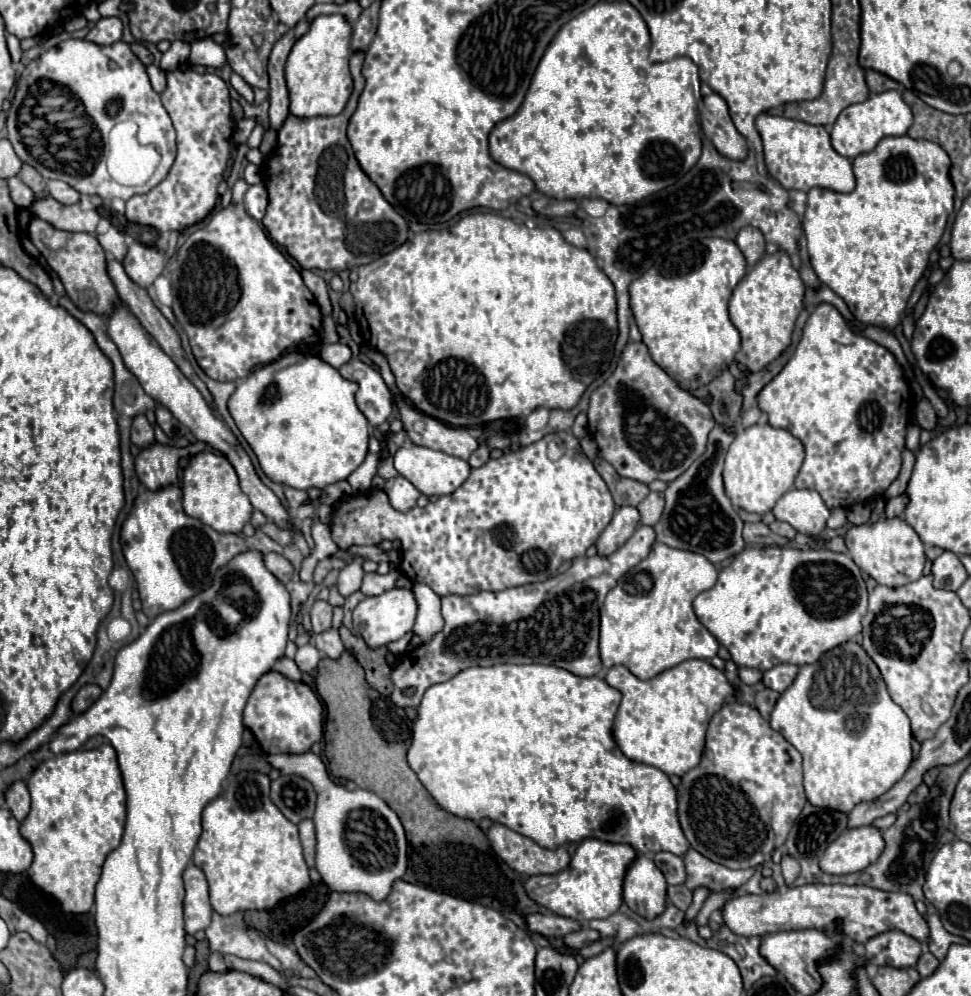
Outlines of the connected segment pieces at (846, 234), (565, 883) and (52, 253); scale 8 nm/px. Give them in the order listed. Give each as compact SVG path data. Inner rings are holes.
M909 136L883 138L875 150L859 154L853 160L857 180L853 192L837 194L825 188L809 190L803 232L811 266L819 282L845 300L857 322L885 330L893 330L901 322L913 286L927 268L929 252L941 240L947 218L954 211L954 187L949 180L949 166L949 156L939 144L913 140Z
M587 838L579 844L577 852L563 872L551 876L529 876L523 880L523 888L531 900L559 916L567 916L577 922L609 918L615 914L615 910L619 910L623 902L623 874L633 860L635 850L631 846Z
M37 216L29 222L27 234L35 248L43 254L47 264L59 274L75 306L79 310L91 310L95 314L107 316L107 310L111 310L111 298L119 296L115 294L115 286L111 286L111 280L107 278L107 258L105 250L97 242L97 236L85 232L63 232Z

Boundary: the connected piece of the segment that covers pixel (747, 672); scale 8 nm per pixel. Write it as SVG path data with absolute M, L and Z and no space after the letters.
M739 668L739 678L741 678L743 684L753 686L753 684L757 684L761 680L761 672L755 670L755 668Z

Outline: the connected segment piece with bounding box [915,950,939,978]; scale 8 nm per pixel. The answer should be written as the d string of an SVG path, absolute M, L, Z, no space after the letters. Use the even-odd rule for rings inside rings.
M925 950L923 954L921 954L921 958L919 958L919 962L917 962L917 972L925 978L925 976L929 976L929 974L933 974L935 972L935 966L939 966L939 960L929 952L929 950Z

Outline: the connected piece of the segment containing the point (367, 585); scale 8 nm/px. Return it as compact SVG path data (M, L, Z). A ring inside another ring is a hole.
M391 568L391 572L385 574L385 576L381 576L381 574L377 574L377 572L365 574L365 576L363 576L363 584L361 584L361 592L363 592L365 596L383 594L383 592L387 592L387 590L391 590L391 588L395 586L397 576L399 576L399 572L397 572L395 568Z

